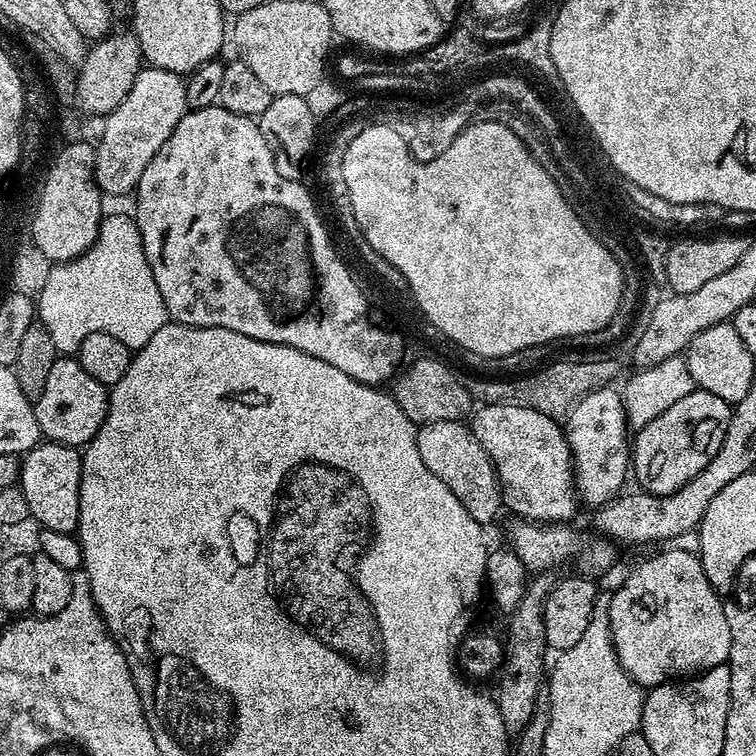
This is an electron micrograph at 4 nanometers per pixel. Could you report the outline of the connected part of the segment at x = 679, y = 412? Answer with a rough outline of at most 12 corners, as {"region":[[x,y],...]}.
{"region":[[677,396],[630,444],[630,472],[655,496],[710,466],[733,405]]}

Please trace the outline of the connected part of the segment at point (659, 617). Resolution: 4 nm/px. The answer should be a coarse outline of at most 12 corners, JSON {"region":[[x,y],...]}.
{"region":[[660,550],[608,600],[645,689],[727,661],[730,622],[700,557]]}

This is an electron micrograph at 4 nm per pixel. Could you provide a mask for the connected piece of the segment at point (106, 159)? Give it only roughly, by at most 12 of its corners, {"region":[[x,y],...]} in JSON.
{"region":[[141,67],[95,145],[105,197],[142,170],[189,111],[181,73]]}

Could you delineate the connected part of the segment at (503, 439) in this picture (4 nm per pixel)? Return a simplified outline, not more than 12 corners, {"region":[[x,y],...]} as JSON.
{"region":[[486,404],[474,438],[513,517],[571,521],[572,451],[555,419]]}

